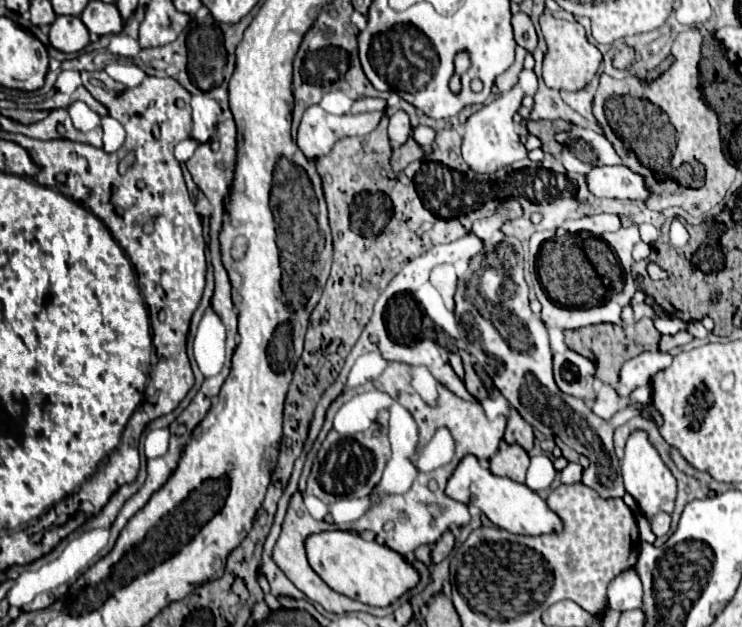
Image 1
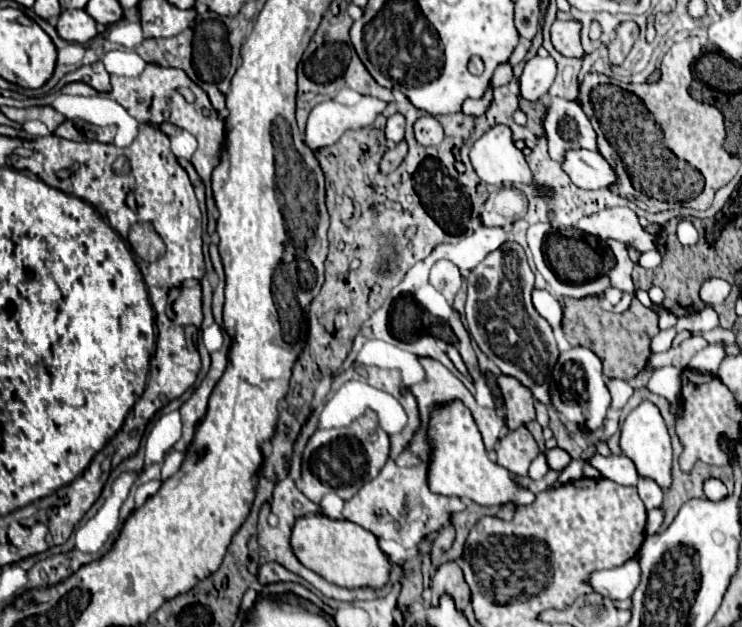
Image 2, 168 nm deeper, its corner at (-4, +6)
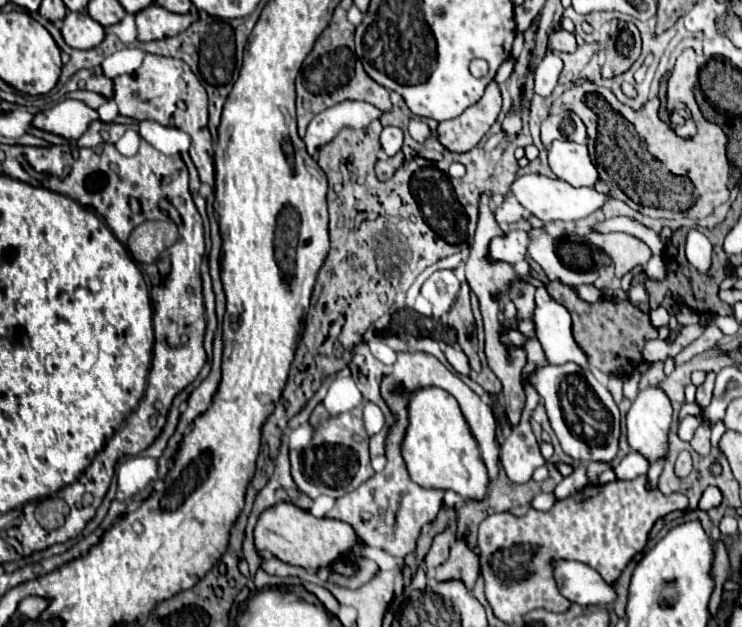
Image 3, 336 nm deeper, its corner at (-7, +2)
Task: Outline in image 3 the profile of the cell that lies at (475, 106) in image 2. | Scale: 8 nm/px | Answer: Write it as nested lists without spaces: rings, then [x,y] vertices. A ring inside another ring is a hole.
[[[491,82],[479,102],[469,106],[461,116],[439,124],[439,142],[453,152],[471,150],[495,124],[501,110],[501,92]]]

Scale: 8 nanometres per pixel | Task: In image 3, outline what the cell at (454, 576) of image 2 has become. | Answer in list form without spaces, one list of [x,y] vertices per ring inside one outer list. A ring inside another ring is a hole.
[[[455,540],[451,544],[451,556],[447,558],[447,562],[437,566],[435,580],[437,582],[461,580],[467,590],[473,590],[477,578],[479,578],[477,554],[471,548],[467,548],[465,540]]]

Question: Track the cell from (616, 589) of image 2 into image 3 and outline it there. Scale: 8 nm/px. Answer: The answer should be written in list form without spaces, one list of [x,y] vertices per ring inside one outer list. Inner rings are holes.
[[[561,560],[555,564],[555,580],[561,594],[575,604],[609,606],[617,600],[617,590],[607,584],[597,570],[587,564]]]

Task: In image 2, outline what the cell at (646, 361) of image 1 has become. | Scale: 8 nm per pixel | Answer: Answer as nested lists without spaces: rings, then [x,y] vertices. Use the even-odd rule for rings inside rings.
[[[692,336],[688,340],[684,340],[680,346],[670,348],[662,354],[652,354],[648,358],[650,368],[662,368],[662,366],[676,366],[676,368],[686,368],[686,364],[690,362],[690,358],[700,352],[702,348],[706,348],[708,342],[702,336]]]

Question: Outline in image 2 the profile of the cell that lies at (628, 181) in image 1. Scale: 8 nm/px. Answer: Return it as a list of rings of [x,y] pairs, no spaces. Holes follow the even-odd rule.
[[[576,148],[564,152],[562,168],[576,186],[586,190],[608,188],[610,184],[616,182],[616,176],[608,162],[598,152],[592,150]]]

